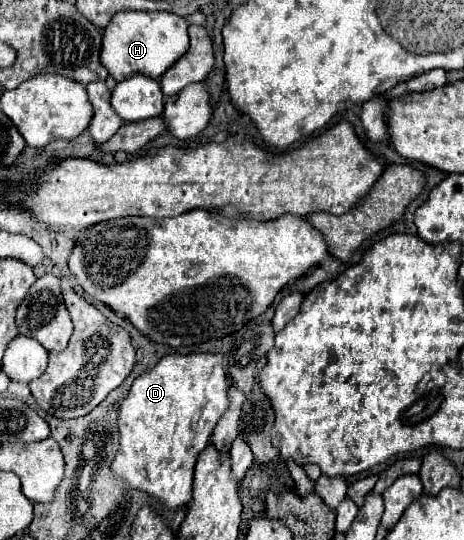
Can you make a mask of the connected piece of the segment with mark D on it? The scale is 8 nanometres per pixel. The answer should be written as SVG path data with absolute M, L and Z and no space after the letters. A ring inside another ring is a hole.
M165 355L151 371L135 379L129 395L121 401L117 411L119 429L119 451L111 463L111 473L115 479L125 483L129 489L137 489L149 497L163 503L165 509L175 511L191 501L193 467L197 457L207 449L213 429L217 427L223 411L227 409L227 375L223 369L221 355ZM155 471L169 471L169 485Z

